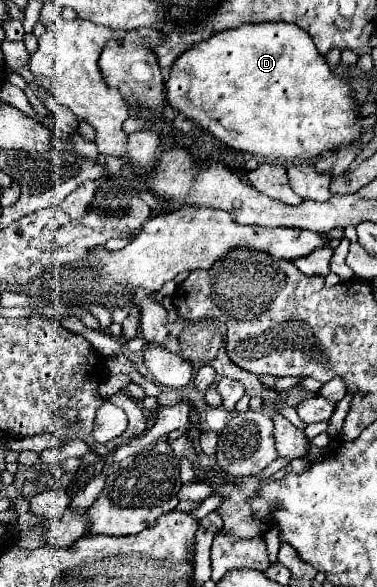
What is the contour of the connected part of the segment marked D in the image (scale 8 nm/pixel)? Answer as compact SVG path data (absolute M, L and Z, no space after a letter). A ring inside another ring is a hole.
M244 24L240 28L216 32L212 38L194 44L190 50L180 54L178 60L174 60L170 78L164 82L164 90L172 108L182 102L182 114L186 118L192 118L200 128L222 140L226 146L250 152L260 158L268 158L270 162L278 162L282 166L286 166L286 162L290 160L302 162L326 150L346 146L360 134L358 106L354 104L350 86L328 68L324 56L316 50L308 32L298 28L296 24ZM190 78L198 78L198 84L202 84L202 78L206 78L204 84L210 84L210 88L214 88L196 98L196 108L194 104L190 104L190 100L186 100Z

